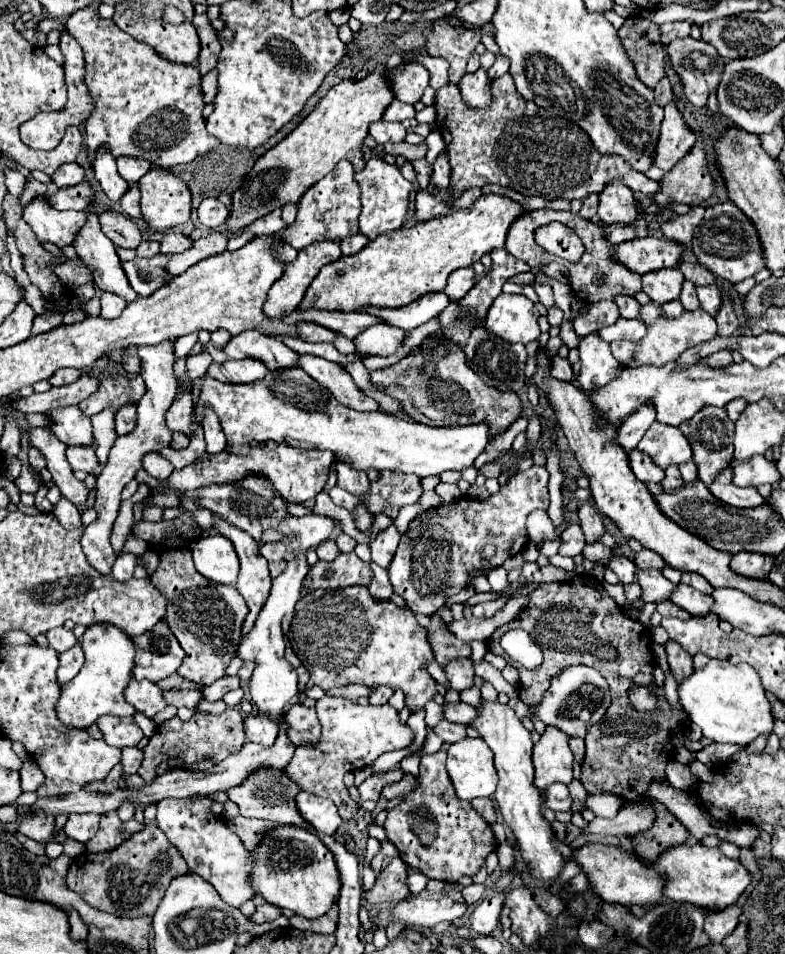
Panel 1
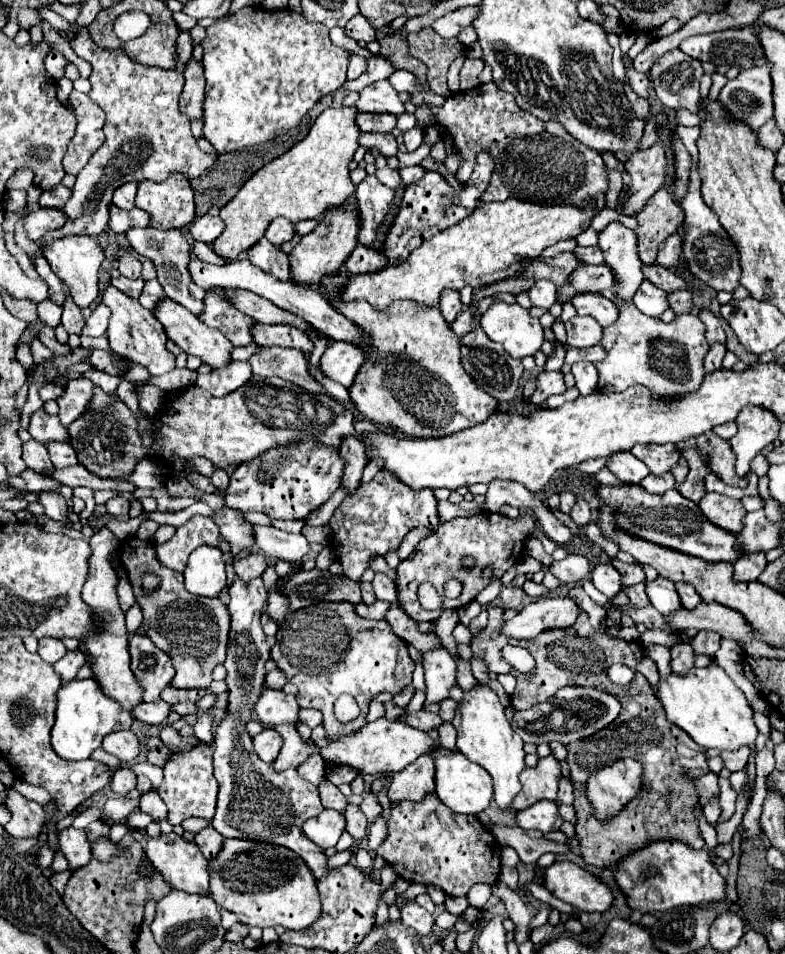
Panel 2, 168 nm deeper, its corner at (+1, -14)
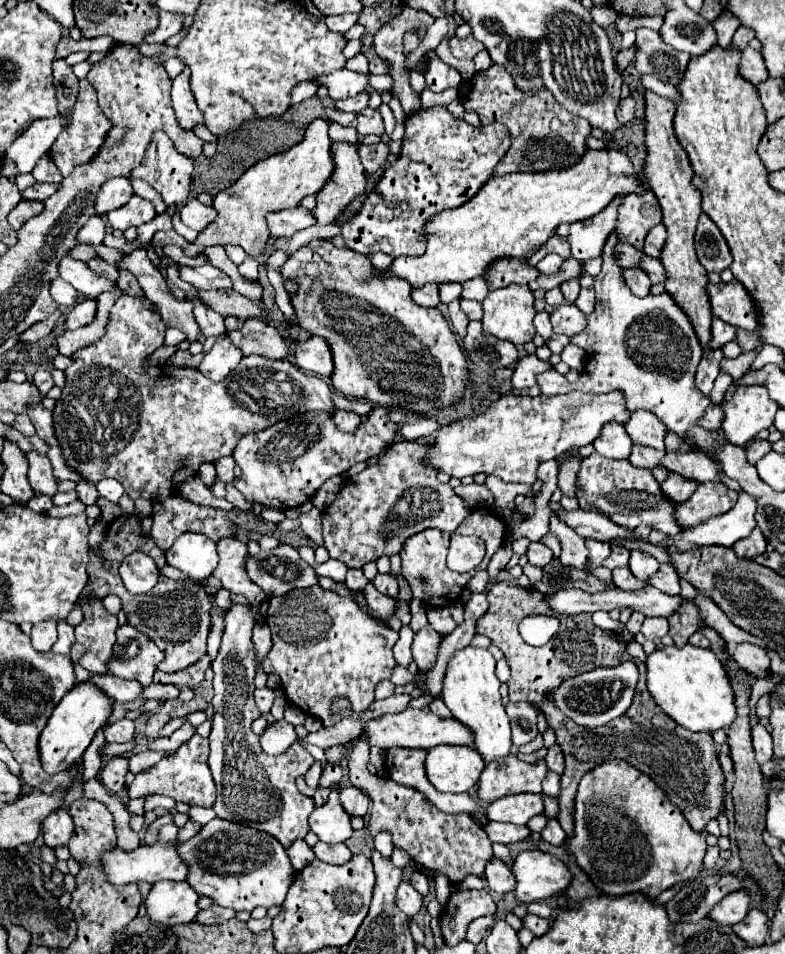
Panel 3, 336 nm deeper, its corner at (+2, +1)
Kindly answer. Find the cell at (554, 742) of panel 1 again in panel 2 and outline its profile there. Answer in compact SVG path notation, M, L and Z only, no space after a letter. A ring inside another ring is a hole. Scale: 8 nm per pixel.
M553 754L541 758L535 768L525 768L519 776L521 792L513 798L511 808L523 810L533 806L539 800L557 800L557 784L561 778L559 762Z

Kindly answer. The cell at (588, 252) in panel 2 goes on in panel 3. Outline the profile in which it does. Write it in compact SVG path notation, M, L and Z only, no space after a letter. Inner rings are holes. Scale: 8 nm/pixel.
M558 235L550 237L546 241L546 245L542 245L542 249L538 249L538 253L534 253L534 257L530 257L530 265L534 267L546 253L558 253L562 259L568 259L570 257L570 241L562 239Z

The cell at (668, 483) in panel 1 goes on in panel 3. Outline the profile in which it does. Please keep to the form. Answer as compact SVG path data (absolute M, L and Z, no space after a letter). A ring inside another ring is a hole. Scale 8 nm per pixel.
M634 445L632 455L630 455L630 463L640 467L640 469L658 469L660 461L664 457L664 451L656 451L656 449L646 449L642 445Z

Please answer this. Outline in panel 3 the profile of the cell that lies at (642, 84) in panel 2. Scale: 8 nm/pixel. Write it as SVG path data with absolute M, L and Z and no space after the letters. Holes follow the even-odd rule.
M592 7L590 13L592 13L592 19L594 19L600 27L604 27L606 31L612 31L614 35L620 35L618 29L616 29L618 13L616 13L614 9L610 9L610 7Z

